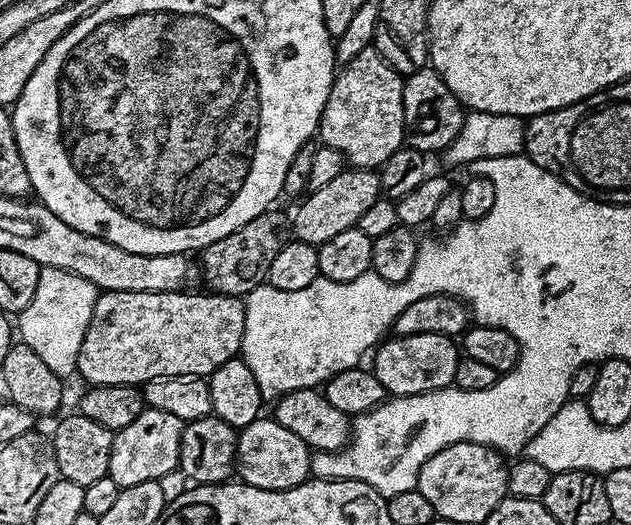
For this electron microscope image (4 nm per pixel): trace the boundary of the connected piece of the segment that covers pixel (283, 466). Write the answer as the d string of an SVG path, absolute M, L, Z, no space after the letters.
M259 416L255 422L238 430L238 461L236 474L247 486L265 490L287 490L296 488L311 477L309 446L284 428L284 424L270 416Z

